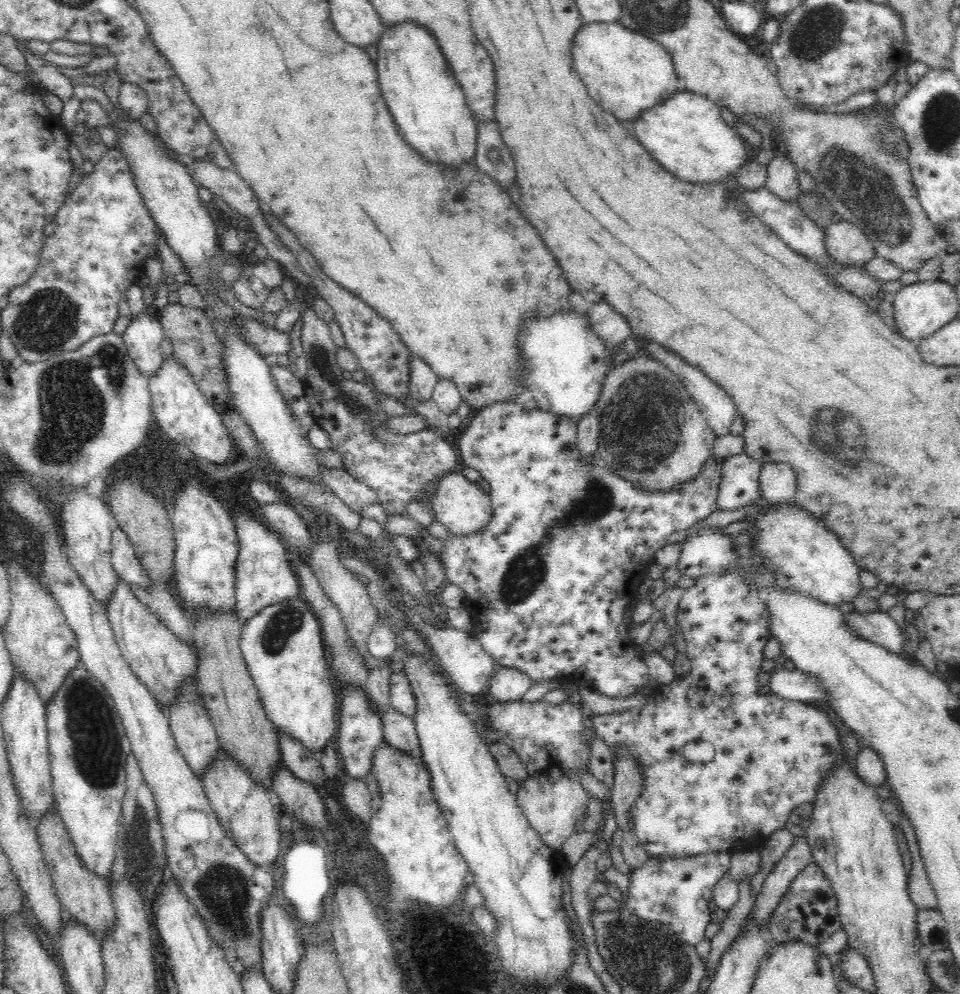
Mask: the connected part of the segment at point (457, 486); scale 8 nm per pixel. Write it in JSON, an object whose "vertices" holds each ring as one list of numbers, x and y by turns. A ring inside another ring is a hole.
{"vertices":[[462,471,444,473,425,499,434,518,456,536,477,533,492,517,489,493,484,492,477,482,468,481]]}

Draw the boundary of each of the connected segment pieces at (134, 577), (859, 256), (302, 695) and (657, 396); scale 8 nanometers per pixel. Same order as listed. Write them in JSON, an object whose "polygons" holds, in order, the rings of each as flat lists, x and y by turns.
{"polygons":[[[118,524,112,526,111,531,112,567,118,573,119,578,129,585,151,587,152,582,139,563,128,535,120,529]],[[842,219,830,223,824,228,824,234,824,245,830,259,840,265,863,267,876,256,870,240,852,221]],[[303,598,282,600,262,608,258,614,242,624,239,642,249,675,256,685,268,720,272,722,276,731,284,732,317,755,337,733,336,694,324,659,326,654,322,642,320,623]],[[642,354,638,358,628,356,620,364,611,366,595,408,600,412,598,456,601,463,614,474,624,480,636,482,642,488,654,492,668,492,680,484,686,484,700,472,704,462,713,456,716,435,701,410,668,368,650,355]]]}

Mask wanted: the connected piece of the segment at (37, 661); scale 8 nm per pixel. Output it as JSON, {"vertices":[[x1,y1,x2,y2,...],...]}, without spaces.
{"vertices":[[24,560,11,561,5,567,11,592,10,616,2,630,5,645,15,672,32,683,43,700,44,707,48,707,52,702,52,696,67,680,68,672,72,672,72,668,76,668,76,664,81,661,77,636,72,628,68,627,66,615,48,587,28,572,28,565]]}

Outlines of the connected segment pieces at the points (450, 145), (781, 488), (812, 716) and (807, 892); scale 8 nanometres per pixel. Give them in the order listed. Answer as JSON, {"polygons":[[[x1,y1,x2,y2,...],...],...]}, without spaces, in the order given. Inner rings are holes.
{"polygons":[[[402,22,390,28,385,27,375,45,378,49,375,67,380,90,406,142,420,150,422,156,430,162,446,163,450,167,473,162,477,143,477,120,432,31,416,22]],[[763,463,759,474,761,498,770,504,790,504,797,489,794,469,788,463]],[[732,567,727,571,719,573,708,573,691,581,685,582,685,591,680,599,677,610,677,624,682,628,684,642,686,642,685,654,690,659,691,670,687,676,677,676,671,683,659,684,653,687,647,701,642,708,626,710,626,712,595,714,592,724,596,731,596,737,600,737,604,744,610,749,612,757,633,758,639,764,640,771,644,775,644,788,640,791,638,798,627,810,627,817,634,821,634,834,642,844,650,858,686,857,696,856,712,852,724,852,728,855,739,851,761,850,768,838,775,830,785,828,788,817,794,808,800,804,811,804,816,800,816,792,821,785,832,776,840,764,849,764,854,767,854,758,844,754,844,748,840,734,836,726,832,724,826,712,822,712,815,705,808,705,800,701,788,701,778,695,761,694,758,691,758,674,762,672,762,661,764,660,764,646,772,638,770,633,770,615,766,601,760,598,758,587,750,581,750,577,744,575,744,569],[692,741,708,741,714,747,714,757,708,761,696,763,686,759,684,747]],[[814,860,808,863,791,881,788,892,774,908,767,927,775,943,800,939,812,945,820,944,842,928,837,896,824,871]]]}

